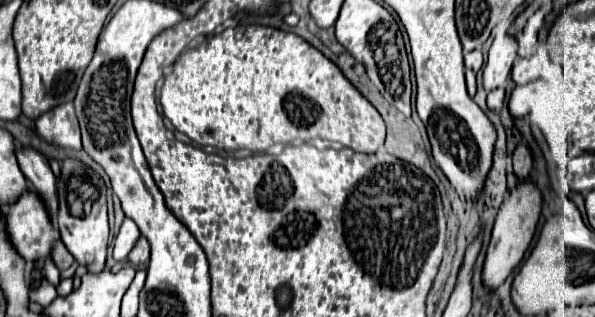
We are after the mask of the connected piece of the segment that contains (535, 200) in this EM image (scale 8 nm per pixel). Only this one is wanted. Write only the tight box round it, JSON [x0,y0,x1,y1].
[483,184,541,290]

